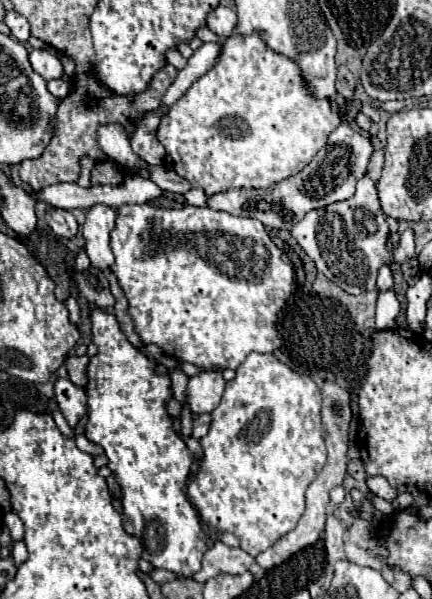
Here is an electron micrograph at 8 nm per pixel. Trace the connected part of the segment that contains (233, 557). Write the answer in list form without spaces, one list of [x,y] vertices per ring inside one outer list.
[[[215,541],[215,545],[203,557],[201,571],[193,579],[199,583],[205,583],[207,579],[217,577],[219,573],[239,575],[239,573],[245,573],[253,563],[255,563],[255,559],[251,555],[247,555],[241,547],[233,549],[221,541]]]

